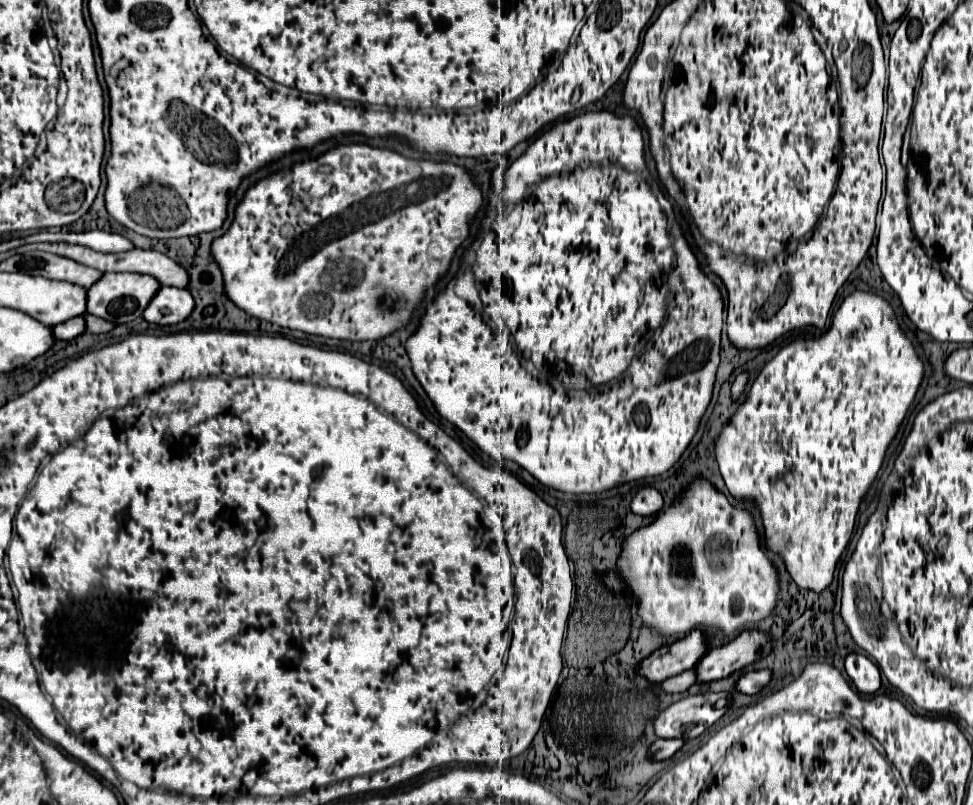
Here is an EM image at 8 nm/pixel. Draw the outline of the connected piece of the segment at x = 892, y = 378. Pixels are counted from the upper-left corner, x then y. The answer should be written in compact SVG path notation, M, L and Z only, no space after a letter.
M854 292L840 304L836 314L832 316L832 326L822 336L818 338L802 336L791 340L790 344L784 346L764 366L760 376L754 380L746 402L740 404L740 408L737 408L731 420L726 424L726 428L722 430L722 436L716 442L716 460L720 464L720 472L726 482L726 488L736 500L750 500L756 504L756 508L760 510L760 518L762 518L764 544L770 552L780 554L784 558L786 570L790 572L790 576L798 584L798 588L822 594L832 584L836 564L852 538L860 502L864 500L870 486L874 484L878 470L882 468L886 448L890 446L896 432L900 430L900 424L904 422L904 418L914 402L914 396L922 384L922 378L924 378L924 362L918 356L918 352L914 350L912 342L902 332L892 306L878 294Z

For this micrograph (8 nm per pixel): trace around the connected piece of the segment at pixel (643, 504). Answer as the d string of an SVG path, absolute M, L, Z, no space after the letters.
M646 486L646 488L642 488L642 490L634 496L634 500L632 500L630 506L632 506L632 512L634 512L634 514L652 516L652 514L658 514L658 512L662 510L664 498L662 498L662 494L660 494L658 490Z

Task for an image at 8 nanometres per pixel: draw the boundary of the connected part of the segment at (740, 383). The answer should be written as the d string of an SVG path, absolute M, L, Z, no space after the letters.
M742 372L742 374L738 374L738 376L736 376L736 380L734 380L734 384L732 384L732 392L730 392L732 402L736 402L736 400L744 394L746 382L748 382L748 372Z

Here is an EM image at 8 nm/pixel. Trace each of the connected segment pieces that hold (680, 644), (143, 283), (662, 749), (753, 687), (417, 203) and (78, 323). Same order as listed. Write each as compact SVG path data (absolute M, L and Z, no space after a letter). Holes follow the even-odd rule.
M696 630L684 636L682 640L662 646L652 656L642 660L638 672L646 676L650 682L662 682L670 676L694 668L694 664L698 664L700 656L704 656L706 652L708 652L706 638L702 630Z
M104 274L90 290L88 290L88 314L112 320L116 324L126 324L142 316L144 308L150 304L152 296L158 292L160 282L148 274Z
M660 738L650 746L650 756L654 760L666 760L666 758L672 758L682 746L684 746L682 738L670 738L670 740Z
M754 670L754 672L746 672L746 674L738 680L736 688L738 688L740 692L752 696L752 694L758 694L758 692L770 682L770 678L772 678L772 672L770 672L770 670Z
M366 144L338 146L336 150L330 150L316 160L295 163L292 170L282 170L274 176L260 180L256 186L252 186L246 192L246 198L242 200L242 204L236 208L236 220L230 226L230 230L212 242L212 254L224 274L224 288L226 288L228 298L238 308L246 310L250 316L256 316L266 322L274 322L282 328L294 328L294 330L302 330L302 332L318 334L318 336L326 336L326 338L378 340L382 336L388 336L396 328L402 328L410 320L408 312L384 312L384 304L380 304L380 300L384 300L384 296L394 294L394 296L404 296L404 300L408 300L408 304L418 304L424 290L428 286L432 286L440 276L446 274L448 264L450 264L456 248L468 236L468 222L476 216L476 212L480 210L480 206L484 202L486 200L484 200L480 188L472 182L470 174L456 164L434 162L434 160L408 160L394 150L372 148ZM284 225L292 226L292 230L294 230L292 236L280 234L280 228Z
M76 316L76 318L68 320L68 322L62 322L62 324L54 326L52 330L54 330L54 336L56 336L58 340L78 338L80 334L86 332L86 328L84 328L84 316Z

